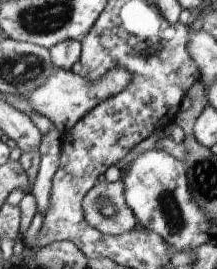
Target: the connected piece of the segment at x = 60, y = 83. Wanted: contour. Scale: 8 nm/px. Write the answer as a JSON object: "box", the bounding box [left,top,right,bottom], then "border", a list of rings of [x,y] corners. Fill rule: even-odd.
{"box":[21,67,131,134],"border":[[[123,67],[107,71],[107,75],[103,75],[101,79],[95,79],[95,81],[83,79],[83,76],[79,75],[76,70],[57,68],[57,71],[51,73],[41,87],[31,93],[21,94],[21,97],[25,97],[31,103],[31,107],[35,109],[37,114],[51,120],[55,128],[62,134],[65,131],[69,132],[75,123],[90,114],[95,107],[99,106],[99,103],[121,93],[129,83],[131,83],[131,72]]]}

